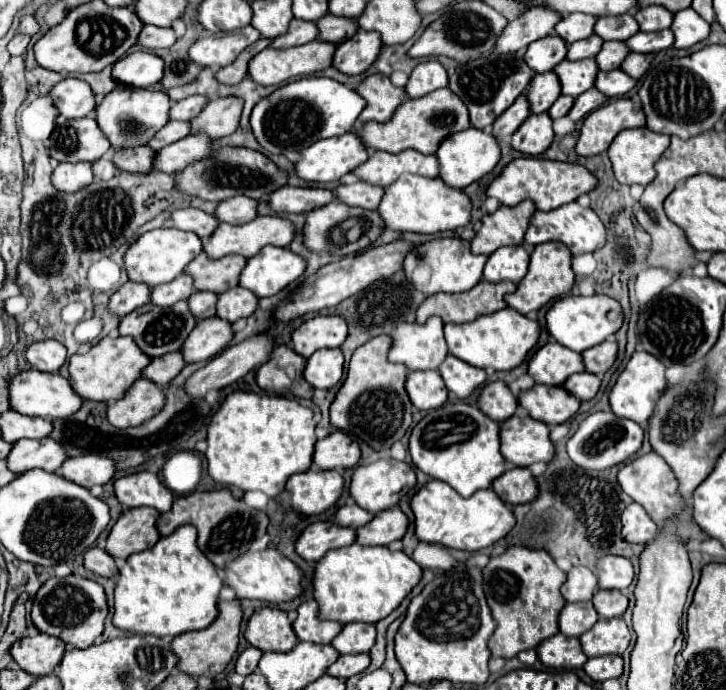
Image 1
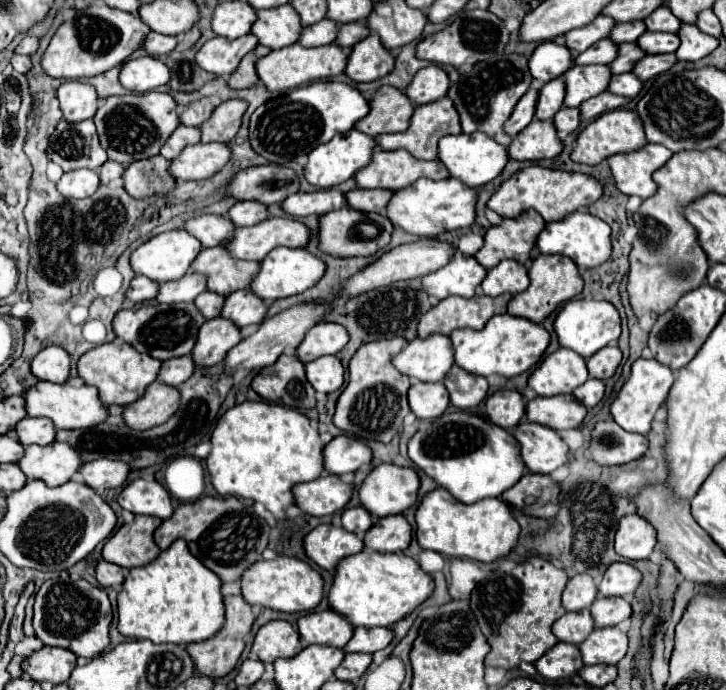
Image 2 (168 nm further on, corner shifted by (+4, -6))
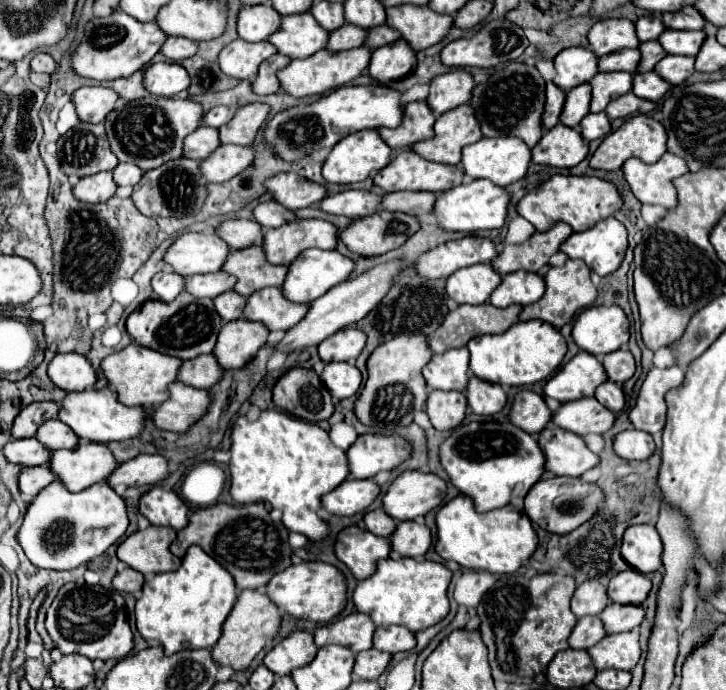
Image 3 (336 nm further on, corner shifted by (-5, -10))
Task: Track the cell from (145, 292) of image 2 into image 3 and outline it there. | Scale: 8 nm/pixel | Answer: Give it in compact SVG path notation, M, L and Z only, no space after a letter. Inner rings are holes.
M159 272L153 278L153 292L155 298L163 300L163 302L171 302L175 300L185 288L185 276L177 276L177 272Z

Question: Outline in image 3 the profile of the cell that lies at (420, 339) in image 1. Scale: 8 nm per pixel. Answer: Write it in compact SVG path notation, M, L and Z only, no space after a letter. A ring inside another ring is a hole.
M455 348L431 358L423 368L425 382L431 390L465 390L469 382L469 350Z

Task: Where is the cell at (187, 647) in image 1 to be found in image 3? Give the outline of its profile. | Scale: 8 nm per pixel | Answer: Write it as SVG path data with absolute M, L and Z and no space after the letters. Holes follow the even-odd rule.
M243 590L223 622L223 634L215 648L211 650L213 660L221 666L233 666L235 670L247 670L251 660L267 646L273 642L273 638L279 634L281 628L281 614L279 608L269 600L267 594L261 594L257 590Z

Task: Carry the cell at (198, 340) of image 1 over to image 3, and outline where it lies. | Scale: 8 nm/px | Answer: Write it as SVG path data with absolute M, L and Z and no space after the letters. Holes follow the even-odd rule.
M239 318L235 322L227 322L221 328L213 354L225 370L241 368L255 358L259 348L267 344L267 336L269 328L263 322L249 322Z

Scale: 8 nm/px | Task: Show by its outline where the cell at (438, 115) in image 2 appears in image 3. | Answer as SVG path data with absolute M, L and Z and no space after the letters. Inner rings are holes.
M459 106L441 114L435 122L435 138L417 142L413 150L427 158L429 162L443 162L443 164L459 164L461 150L475 140L481 140L483 132L479 122L475 120L475 112L471 106Z

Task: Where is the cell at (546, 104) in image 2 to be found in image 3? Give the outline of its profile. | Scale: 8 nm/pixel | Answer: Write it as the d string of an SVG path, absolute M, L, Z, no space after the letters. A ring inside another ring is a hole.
M581 84L577 88L571 88L567 92L567 100L561 112L561 124L569 128L579 128L581 120L589 114L589 104L591 104L591 86Z

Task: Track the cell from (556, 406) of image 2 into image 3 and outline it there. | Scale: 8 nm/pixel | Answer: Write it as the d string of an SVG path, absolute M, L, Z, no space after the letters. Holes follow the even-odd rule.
M579 398L561 404L561 408L553 414L553 424L575 432L579 436L585 434L605 434L615 422L615 414L601 406L595 398Z

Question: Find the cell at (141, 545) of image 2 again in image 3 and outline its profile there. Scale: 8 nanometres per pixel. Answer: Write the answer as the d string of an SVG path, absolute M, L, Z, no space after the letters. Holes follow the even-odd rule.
M149 526L147 530L139 530L125 538L117 548L117 558L127 562L141 574L161 574L177 570L181 566L181 558L173 556L169 550L173 540L173 528Z

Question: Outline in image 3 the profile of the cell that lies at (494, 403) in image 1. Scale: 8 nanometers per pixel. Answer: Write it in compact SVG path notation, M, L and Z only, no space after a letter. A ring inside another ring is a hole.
M531 390L517 392L509 414L511 422L529 434L539 434L549 424L551 416L553 412L547 408L543 396Z

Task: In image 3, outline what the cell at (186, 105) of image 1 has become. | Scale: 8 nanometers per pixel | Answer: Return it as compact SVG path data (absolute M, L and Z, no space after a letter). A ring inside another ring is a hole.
M215 106L215 108L211 108L211 110L205 114L203 124L213 126L213 128L221 128L221 126L227 124L233 116L235 116L235 110L233 110L233 108L227 108L227 106Z

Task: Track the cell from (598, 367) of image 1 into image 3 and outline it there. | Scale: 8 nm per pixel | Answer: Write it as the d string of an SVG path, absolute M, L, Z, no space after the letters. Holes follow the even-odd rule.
M615 350L603 356L603 366L607 370L609 380L623 384L635 374L635 360L629 350Z

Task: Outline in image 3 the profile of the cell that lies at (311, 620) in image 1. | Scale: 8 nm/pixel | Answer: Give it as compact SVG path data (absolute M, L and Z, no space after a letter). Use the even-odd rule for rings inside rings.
M353 612L341 620L329 622L315 630L315 644L327 646L327 644L339 644L351 648L355 654L369 650L373 646L371 638L375 632L373 620L363 612Z

